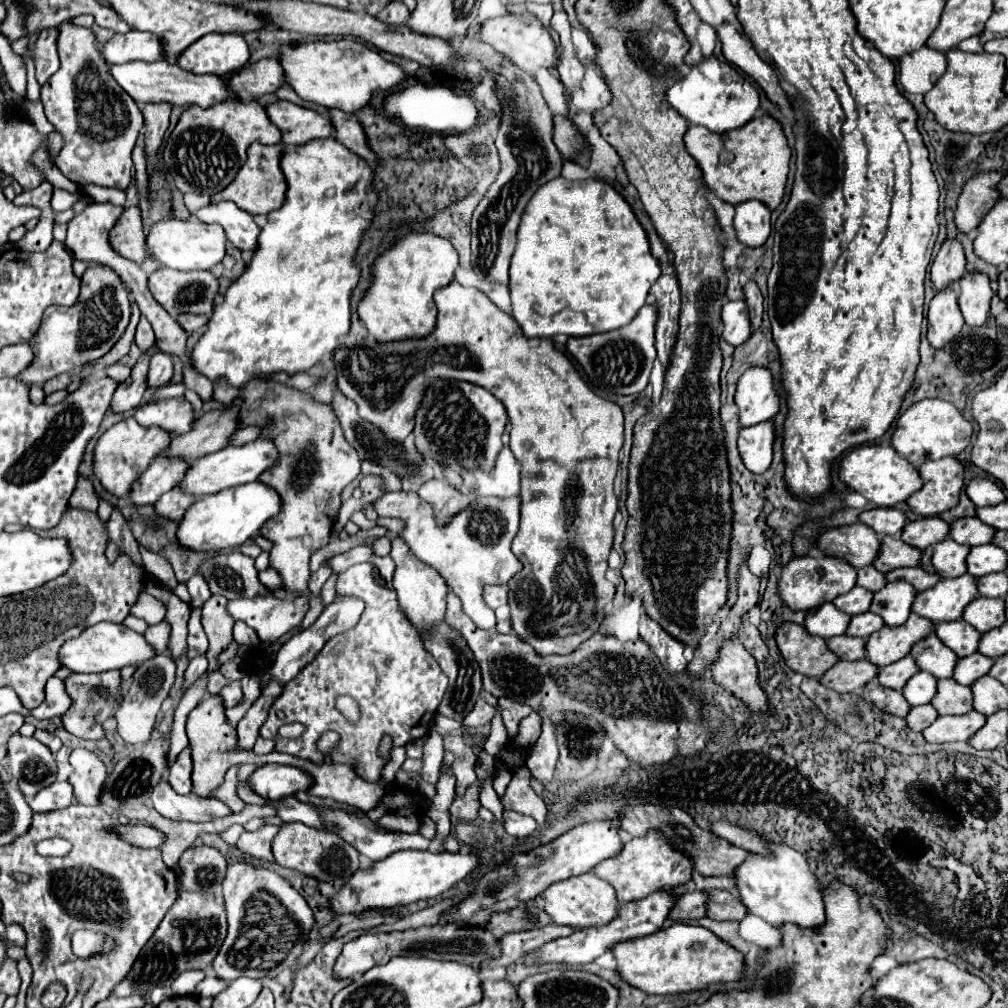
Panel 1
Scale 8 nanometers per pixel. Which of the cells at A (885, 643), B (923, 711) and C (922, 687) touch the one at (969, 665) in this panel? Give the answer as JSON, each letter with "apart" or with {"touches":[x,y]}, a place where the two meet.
{"A":"apart","B":"apart","C":"apart"}

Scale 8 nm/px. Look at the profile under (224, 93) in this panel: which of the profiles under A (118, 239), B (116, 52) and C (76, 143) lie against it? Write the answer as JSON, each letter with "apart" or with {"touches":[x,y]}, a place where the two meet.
{"A":"apart","B":{"touches":[137,60]},"C":{"touches":[122,87]}}

